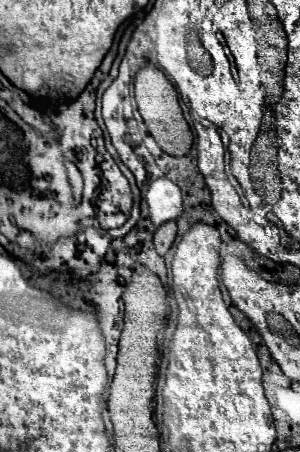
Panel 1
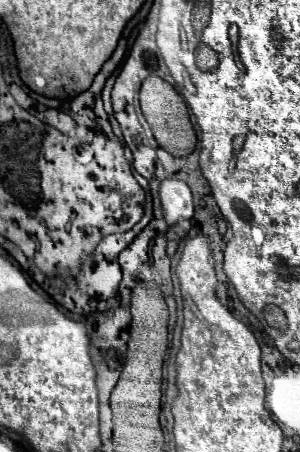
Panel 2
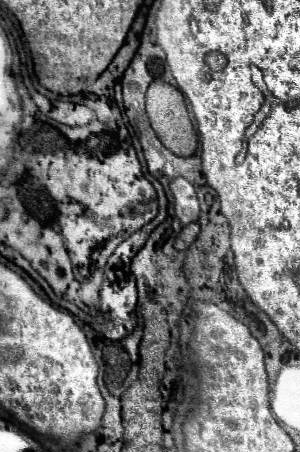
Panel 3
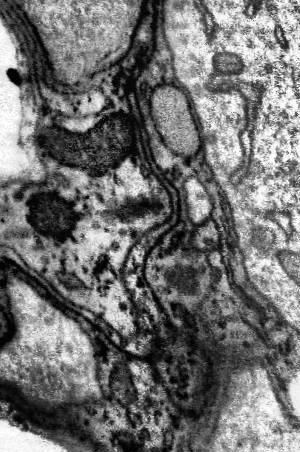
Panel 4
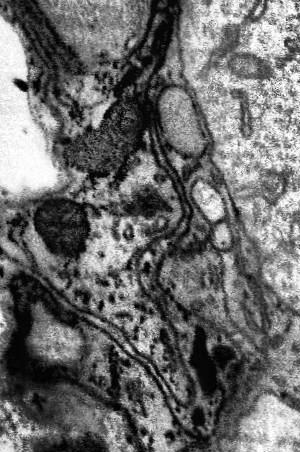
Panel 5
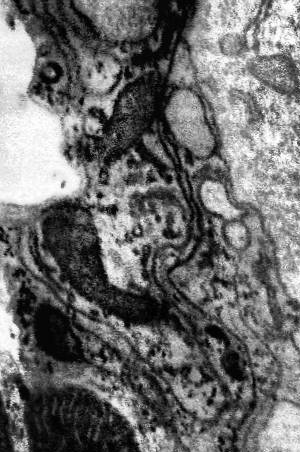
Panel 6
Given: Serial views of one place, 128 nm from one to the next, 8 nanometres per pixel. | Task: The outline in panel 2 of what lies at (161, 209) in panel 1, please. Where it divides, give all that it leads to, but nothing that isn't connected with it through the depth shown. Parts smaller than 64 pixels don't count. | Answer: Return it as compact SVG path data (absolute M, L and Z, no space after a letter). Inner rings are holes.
M162 180L160 182L160 206L164 210L164 220L172 226L178 218L192 218L194 204L192 192L182 180Z

